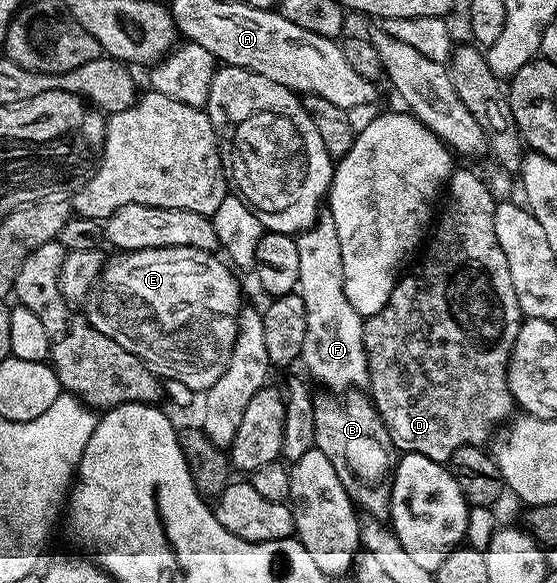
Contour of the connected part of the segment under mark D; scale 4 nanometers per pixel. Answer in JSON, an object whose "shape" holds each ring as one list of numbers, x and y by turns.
{"shape":[[461,169,454,170,453,174,450,175,447,184,448,195,449,200,446,201,445,208,443,208,443,203,439,211,441,228,434,233,433,240,431,240,432,235,428,240,428,243,430,242,429,248,427,248,427,243,421,264,410,275,402,274,398,278,387,305,383,305,383,309,379,309,379,313,370,315,365,319,365,332,363,333,365,352,369,362,369,381,367,385,370,390,373,389,373,391,371,390,373,404,376,405,377,412,385,423,385,428,391,437,394,448,401,453,406,451,423,453,423,457,431,457,431,461,443,464,450,462,452,454,460,446,484,444,491,435,489,423,495,422,496,419,506,418,505,420,508,420,514,414,515,404,513,394,509,392,509,385,505,381,505,368,509,365,509,354,515,345,515,337,519,333,523,322,519,301,515,297,515,285,511,285,511,269,507,269,507,257,503,257,503,249,499,249,499,241,495,237,495,221,493,220,495,198,493,199,492,193,471,172,461,171]]}

